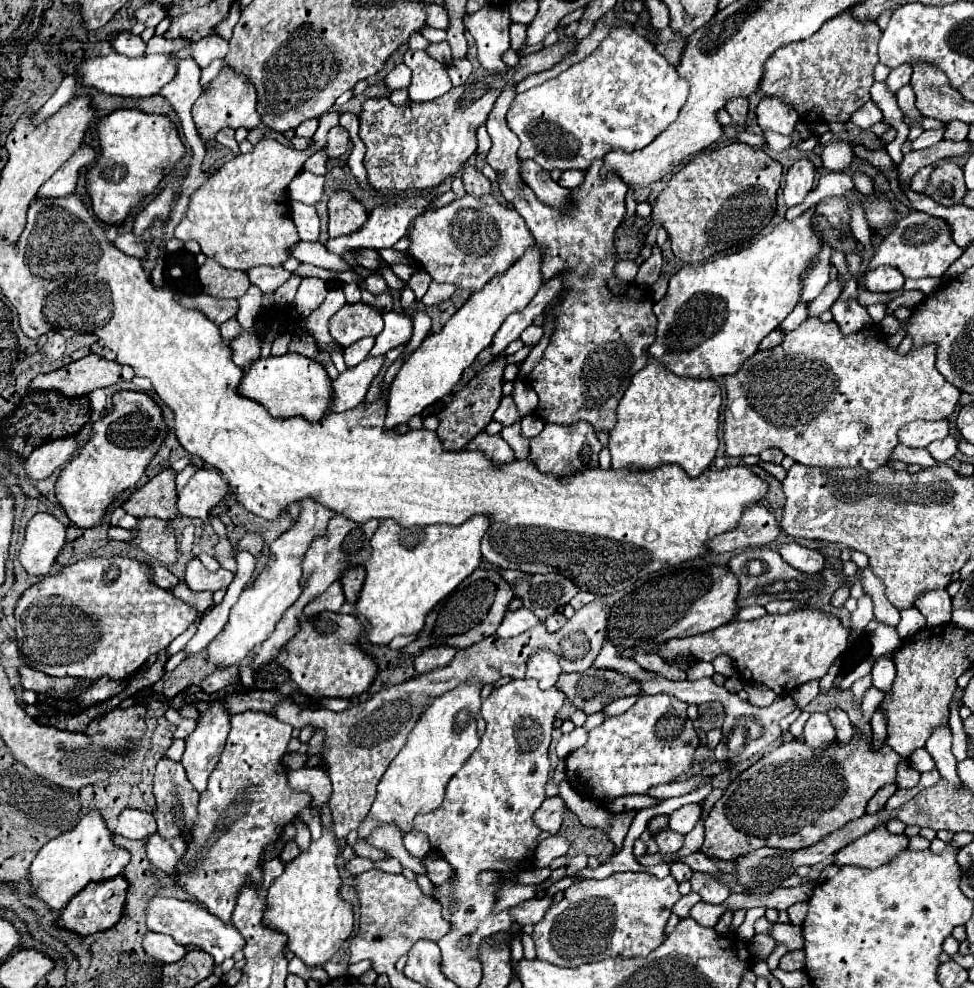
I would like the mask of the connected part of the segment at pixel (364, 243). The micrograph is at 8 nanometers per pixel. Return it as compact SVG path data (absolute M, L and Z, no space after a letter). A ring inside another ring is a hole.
M415 197L415 199L391 199L387 201L385 205L377 205L371 213L369 213L369 221L361 227L361 231L357 233L351 233L351 235L345 235L345 237L337 237L337 239L329 239L325 243L325 247L333 253L339 253L343 255L345 251L351 251L351 249L359 249L359 247L375 247L375 249L383 249L383 247L393 247L401 237L405 237L407 233L407 225L409 221L419 215L427 205L429 205L431 199L427 197Z

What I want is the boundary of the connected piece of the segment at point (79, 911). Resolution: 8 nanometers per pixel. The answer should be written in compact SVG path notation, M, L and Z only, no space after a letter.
M117 875L109 881L97 881L93 885L87 885L87 889L83 889L79 895L75 895L69 905L65 907L59 925L65 929L71 929L79 935L91 935L97 931L105 931L109 927L113 927L119 917L125 911L125 897L129 893L129 881L125 881L125 877Z

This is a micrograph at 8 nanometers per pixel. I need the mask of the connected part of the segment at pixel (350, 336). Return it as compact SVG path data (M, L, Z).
M347 303L329 319L329 333L343 349L363 337L377 337L381 331L381 313L365 303Z

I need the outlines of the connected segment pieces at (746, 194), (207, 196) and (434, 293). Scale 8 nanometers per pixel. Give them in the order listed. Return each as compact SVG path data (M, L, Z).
M735 141L713 153L701 153L693 157L667 187L659 193L653 203L653 221L659 221L671 239L673 253L683 263L703 263L719 251L729 251L757 239L759 231L765 229L777 211L777 189L781 183L781 165L771 159L765 151L753 149L747 143Z
M331 111L319 119L315 145L307 151L297 151L275 139L261 139L249 153L227 161L211 181L189 197L185 217L175 227L175 237L181 241L197 241L207 257L215 257L227 269L283 265L289 259L289 249L299 241L289 211L291 199L287 187L301 171L305 159L325 147L327 133L339 125L339 117L339 111Z
M433 281L421 301L423 301L425 305L437 305L437 303L441 303L441 301L447 301L447 299L453 295L453 291L455 291L453 285L449 285L449 283L435 283L435 281Z

